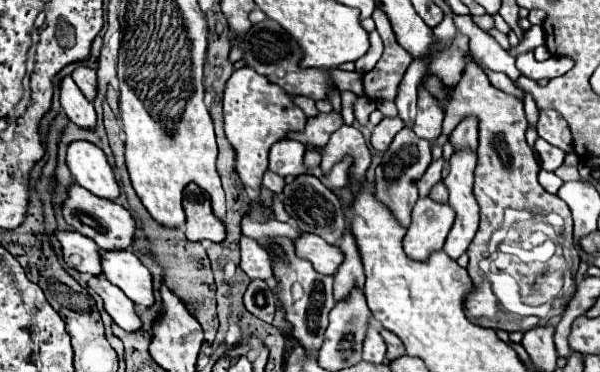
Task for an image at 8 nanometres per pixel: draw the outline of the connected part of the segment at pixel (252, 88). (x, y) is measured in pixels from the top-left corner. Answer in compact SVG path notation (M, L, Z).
M243 66L231 74L223 92L223 116L225 116L225 136L235 150L235 170L249 192L255 192L255 200L249 204L249 216L267 222L273 218L273 210L259 200L263 172L267 170L267 154L271 144L285 138L289 130L303 130L307 116L297 108L289 94L285 94L267 76L259 76L249 66Z

